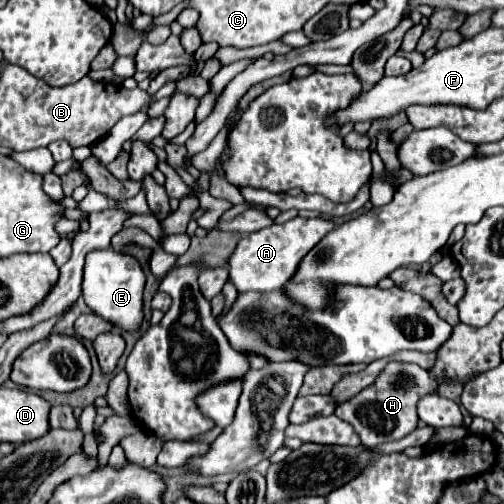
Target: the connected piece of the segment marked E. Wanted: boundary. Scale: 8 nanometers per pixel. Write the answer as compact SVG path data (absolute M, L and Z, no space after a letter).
M111 248L95 250L87 254L85 276L83 276L83 298L85 304L107 322L123 332L137 332L143 320L143 286L145 274L139 262L127 254L113 252Z

